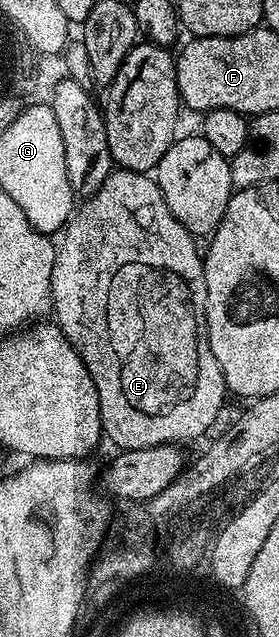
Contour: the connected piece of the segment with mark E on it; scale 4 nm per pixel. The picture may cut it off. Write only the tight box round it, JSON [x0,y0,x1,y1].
[52,168,226,451]

